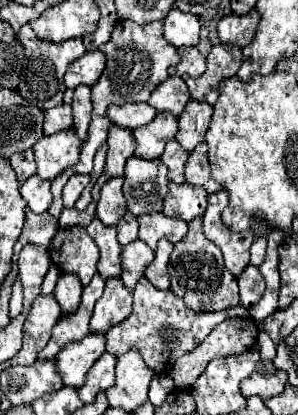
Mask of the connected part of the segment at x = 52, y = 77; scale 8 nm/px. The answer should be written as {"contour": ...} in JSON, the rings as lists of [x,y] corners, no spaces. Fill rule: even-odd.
{"contour":[[[23,25],[17,33],[17,41],[21,43],[23,53],[25,53],[25,69],[19,75],[19,85],[17,91],[21,97],[25,97],[29,103],[37,105],[39,109],[51,109],[63,103],[63,93],[65,93],[65,83],[63,83],[63,75],[69,67],[69,63],[73,63],[77,57],[81,57],[85,53],[85,45],[81,39],[69,39],[69,41],[61,41],[61,43],[51,43],[51,41],[43,41],[39,39],[33,29],[29,25]]]}

